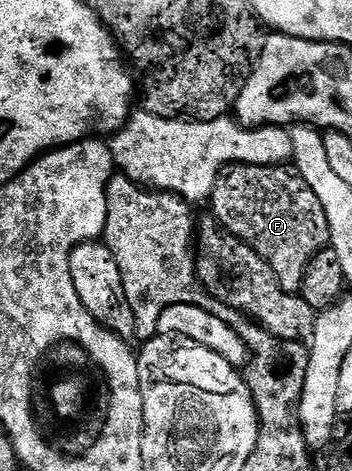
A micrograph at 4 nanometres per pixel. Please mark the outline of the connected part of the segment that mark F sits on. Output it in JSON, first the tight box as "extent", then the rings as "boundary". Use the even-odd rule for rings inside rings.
{"extent":[212,164,330,294],"boundary":[[[228,164],[216,178],[216,186],[214,187],[214,195],[212,197],[212,215],[227,232],[231,232],[236,238],[240,238],[248,246],[252,246],[252,250],[256,250],[256,254],[260,254],[260,258],[264,258],[266,265],[272,270],[272,274],[276,274],[276,278],[280,282],[280,286],[285,292],[295,294],[301,293],[302,283],[304,282],[304,274],[308,270],[308,266],[312,262],[312,258],[316,258],[316,254],[320,254],[320,250],[324,250],[330,243],[330,235],[328,234],[328,218],[324,218],[324,210],[320,207],[320,202],[316,198],[316,194],[312,194],[312,190],[308,186],[308,182],[304,182],[304,178],[299,174],[298,169],[285,164],[269,164],[268,166],[256,166],[255,164]]]}

